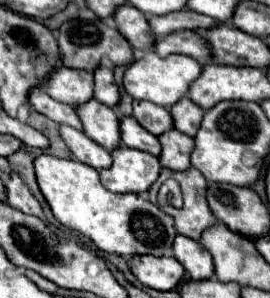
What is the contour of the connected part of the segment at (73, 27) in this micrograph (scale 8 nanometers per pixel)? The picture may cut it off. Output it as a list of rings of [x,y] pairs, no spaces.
[[[89,20],[89,22],[65,22],[59,28],[59,48],[63,54],[63,64],[69,68],[77,68],[77,70],[87,70],[87,72],[95,72],[101,66],[103,58],[109,58],[109,62],[113,66],[129,66],[133,64],[133,48],[131,44],[113,28],[109,28],[103,20]]]

